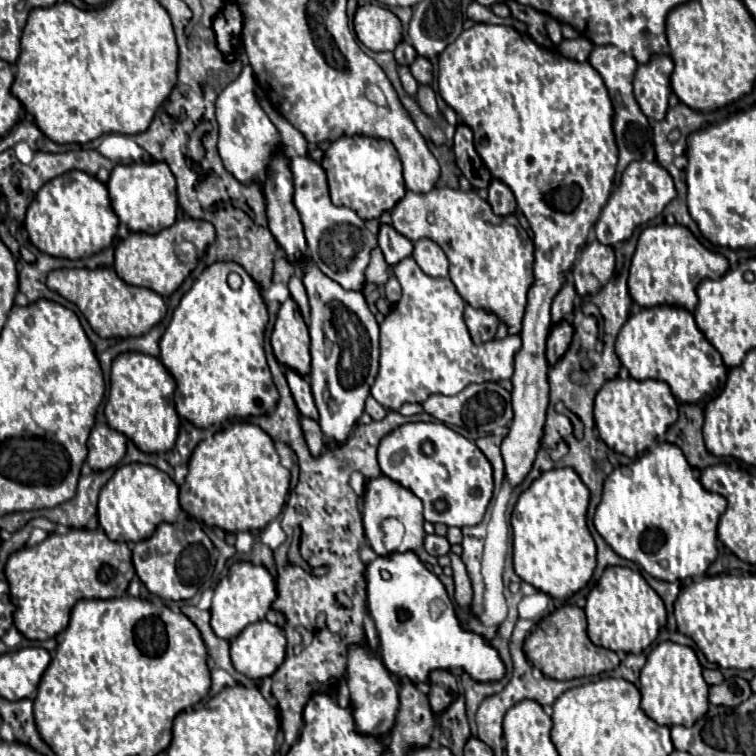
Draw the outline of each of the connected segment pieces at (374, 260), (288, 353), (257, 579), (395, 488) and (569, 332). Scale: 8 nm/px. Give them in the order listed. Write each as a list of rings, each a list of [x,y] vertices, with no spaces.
[[[381,248],[371,250],[371,260],[369,260],[369,266],[365,268],[365,278],[377,284],[379,288],[385,286],[385,282],[389,280],[389,264],[385,262]]]
[[[287,298],[279,308],[271,346],[281,364],[293,368],[301,376],[309,374],[309,332],[293,298]]]
[[[249,562],[233,564],[229,574],[215,586],[215,594],[209,610],[213,632],[223,640],[237,638],[247,624],[259,622],[265,618],[275,598],[277,598],[275,580],[263,566],[253,566]]]
[[[379,476],[379,478],[371,478],[365,482],[365,492],[361,498],[361,516],[363,516],[363,528],[365,528],[365,536],[371,544],[371,548],[379,554],[385,556],[389,554],[383,546],[383,542],[375,542],[375,536],[379,536],[379,522],[395,516],[405,524],[405,536],[403,536],[403,544],[397,548],[399,552],[407,552],[407,550],[417,550],[423,546],[423,538],[425,538],[425,530],[423,530],[423,504],[421,500],[417,500],[417,496],[407,490],[405,486],[397,484],[395,480],[391,480],[389,476]]]
[[[557,322],[551,326],[549,338],[547,338],[547,362],[555,364],[567,350],[569,342],[573,338],[573,326],[569,322]]]

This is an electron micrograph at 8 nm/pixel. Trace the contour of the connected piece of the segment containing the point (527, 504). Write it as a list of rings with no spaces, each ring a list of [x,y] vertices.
[[[571,468],[543,472],[515,504],[513,562],[521,580],[551,598],[569,598],[587,586],[595,572],[595,542],[587,528],[589,490]]]

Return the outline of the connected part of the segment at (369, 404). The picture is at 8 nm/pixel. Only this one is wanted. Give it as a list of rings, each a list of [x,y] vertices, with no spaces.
[[[369,396],[369,398],[365,400],[365,412],[367,412],[373,420],[383,420],[385,414],[387,414],[387,410],[381,408],[381,404],[377,404],[377,400],[373,400],[373,396]]]

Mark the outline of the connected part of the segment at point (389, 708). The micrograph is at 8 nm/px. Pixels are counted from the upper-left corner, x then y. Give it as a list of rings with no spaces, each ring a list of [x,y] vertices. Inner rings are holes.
[[[351,646],[347,684],[351,692],[351,712],[355,720],[355,730],[373,738],[383,738],[395,724],[395,714],[399,708],[399,684],[397,678],[385,668],[385,664],[375,656],[369,646]]]

